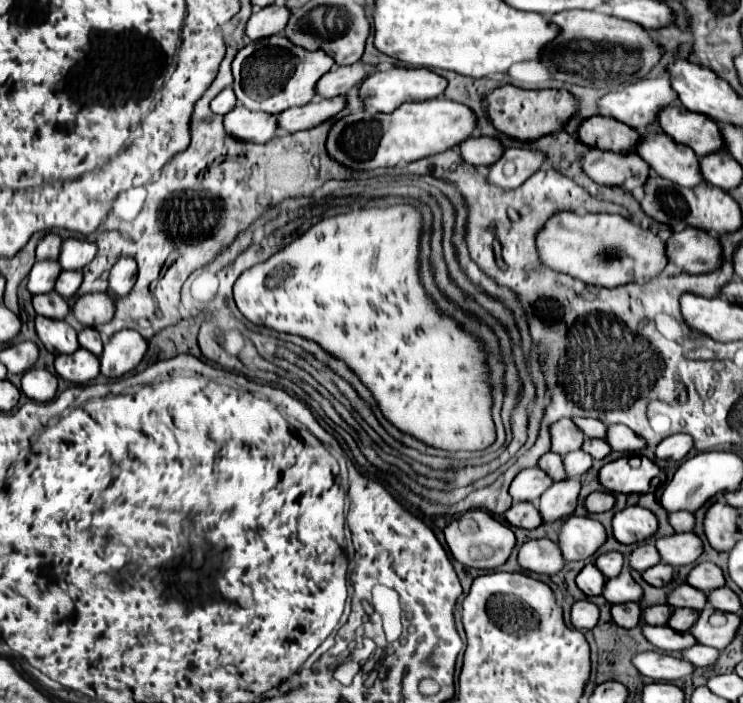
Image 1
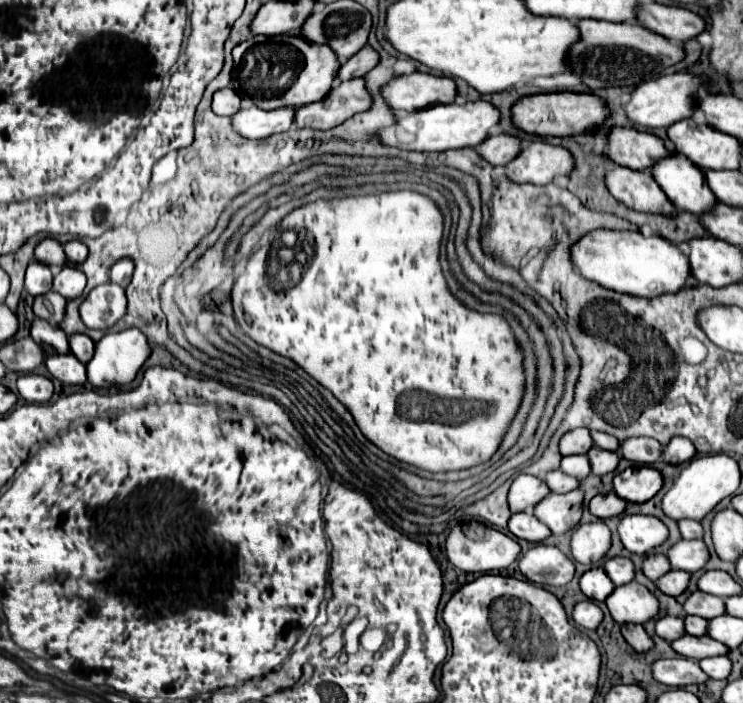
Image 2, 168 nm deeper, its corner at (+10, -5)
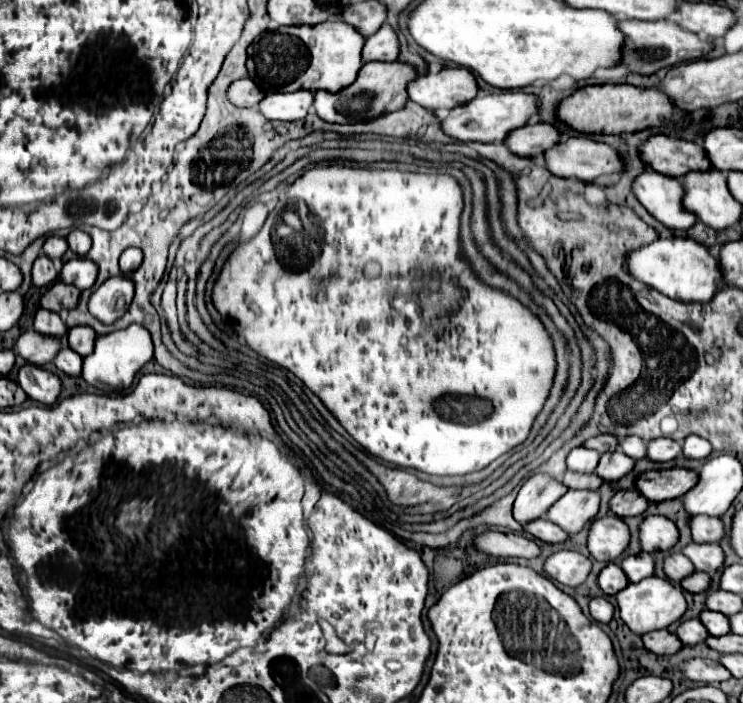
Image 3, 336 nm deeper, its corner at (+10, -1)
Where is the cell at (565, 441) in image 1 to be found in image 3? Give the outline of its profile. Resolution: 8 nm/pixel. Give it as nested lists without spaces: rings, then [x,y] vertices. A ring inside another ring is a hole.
[[[595,435],[595,437],[589,437],[583,445],[587,449],[595,449],[599,453],[607,453],[607,451],[615,451],[617,443],[619,443],[619,439],[615,435]]]

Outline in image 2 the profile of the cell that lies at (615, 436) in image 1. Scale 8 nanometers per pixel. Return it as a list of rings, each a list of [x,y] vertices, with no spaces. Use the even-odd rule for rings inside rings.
[[[635,437],[621,443],[621,455],[639,465],[651,465],[663,457],[663,447],[657,439]]]

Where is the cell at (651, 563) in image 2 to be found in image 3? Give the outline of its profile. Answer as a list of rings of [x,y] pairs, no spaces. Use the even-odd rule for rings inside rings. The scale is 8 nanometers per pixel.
[[[671,553],[671,555],[667,555],[667,557],[663,559],[663,571],[665,571],[665,575],[667,575],[673,583],[679,583],[683,577],[691,575],[695,569],[693,569],[691,561],[689,561],[685,555],[681,555],[681,553]]]

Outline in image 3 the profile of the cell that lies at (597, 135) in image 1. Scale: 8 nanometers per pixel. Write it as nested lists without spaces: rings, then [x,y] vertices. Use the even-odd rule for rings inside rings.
[[[651,135],[639,147],[639,159],[651,167],[653,171],[667,175],[667,177],[683,177],[689,171],[705,171],[711,169],[709,159],[701,145],[675,139],[669,135]]]

